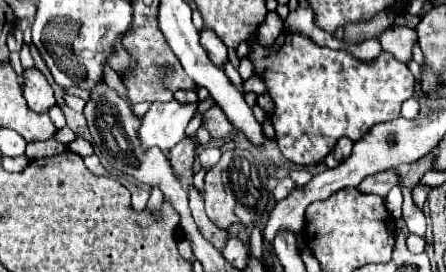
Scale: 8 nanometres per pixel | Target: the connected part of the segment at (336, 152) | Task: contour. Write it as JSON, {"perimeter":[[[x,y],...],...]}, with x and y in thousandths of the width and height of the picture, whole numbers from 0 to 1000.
{"perimeter":[[[765,504],[760,518],[756,518],[756,533],[747,540],[747,555],[729,577],[729,607],[742,621],[742,614],[756,614],[774,577],[783,577],[783,563],[787,563],[787,548],[791,548],[791,518],[783,518],[778,504]]]}

